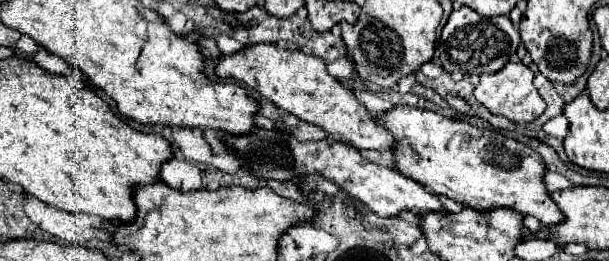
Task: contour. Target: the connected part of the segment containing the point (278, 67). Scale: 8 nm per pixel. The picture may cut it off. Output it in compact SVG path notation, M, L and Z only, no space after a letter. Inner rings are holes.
M259 43L243 47L233 55L219 57L215 73L217 77L233 77L245 83L247 87L259 91L265 99L273 101L277 107L293 113L301 121L323 127L327 133L341 135L341 141L351 143L357 149L389 151L393 147L393 135L385 127L377 125L373 113L369 113L347 87L327 73L321 57L305 55L299 49L279 49L275 45Z

